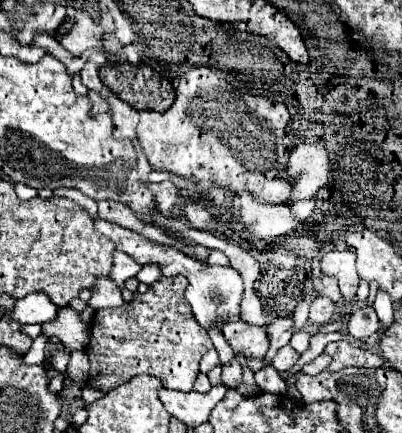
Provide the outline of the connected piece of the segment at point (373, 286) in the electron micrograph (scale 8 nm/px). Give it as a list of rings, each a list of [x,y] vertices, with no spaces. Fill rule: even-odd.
[[[376,281],[370,283],[370,293],[368,303],[358,309],[356,313],[350,315],[350,321],[348,321],[348,335],[354,339],[354,341],[366,341],[372,333],[376,333],[380,329],[378,325],[378,317],[376,317],[376,311],[374,311],[374,298],[379,290]]]

